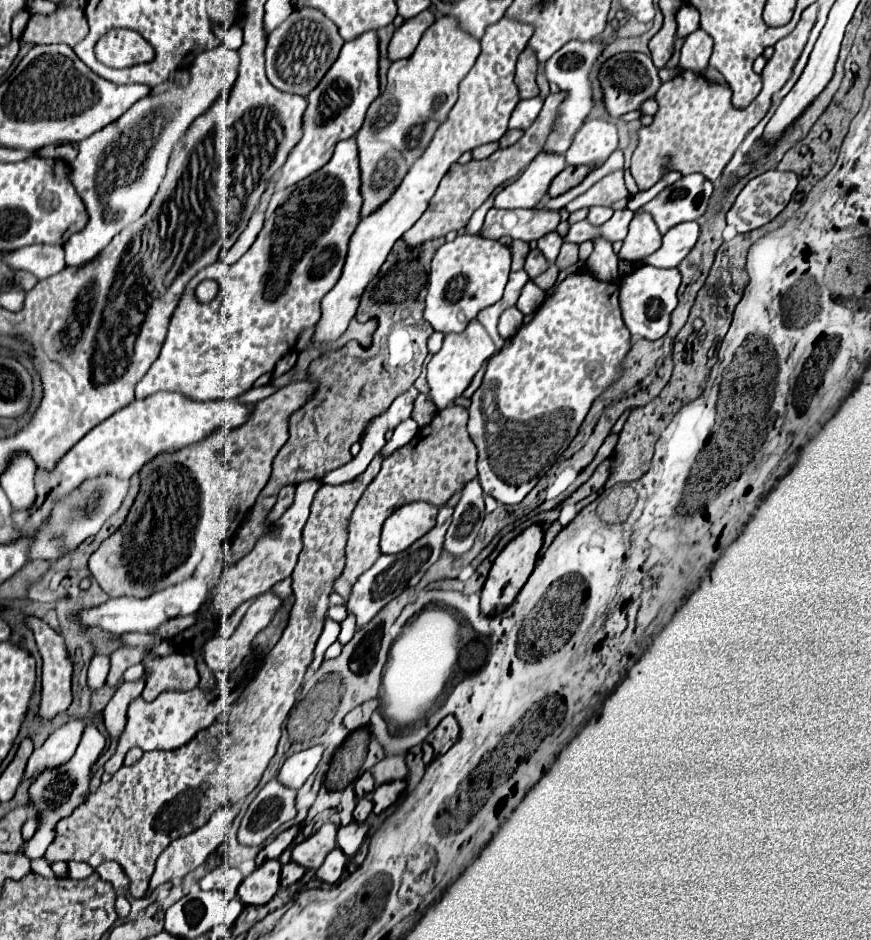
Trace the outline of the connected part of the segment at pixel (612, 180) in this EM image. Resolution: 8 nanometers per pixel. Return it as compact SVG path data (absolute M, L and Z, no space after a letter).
M617 170L605 178L601 178L591 188L591 196L577 196L577 210L585 206L609 206L613 210L621 210L627 206L629 192L623 182L623 170Z

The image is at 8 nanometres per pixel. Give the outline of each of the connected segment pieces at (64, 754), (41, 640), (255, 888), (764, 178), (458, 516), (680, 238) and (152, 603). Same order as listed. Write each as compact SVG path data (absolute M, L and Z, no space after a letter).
M69 718L63 726L59 726L41 748L37 748L29 762L27 762L27 770L25 770L25 778L35 776L35 772L43 770L43 768L53 768L59 766L63 762L67 762L77 744L81 742L81 736L87 728L87 722L77 722L75 718Z
M27 618L27 626L33 630L37 648L43 658L43 676L41 676L41 716L43 718L53 718L59 712L65 712L73 700L71 692L71 674L73 674L73 664L69 658L69 652L65 648L65 640L59 632L55 632L49 624L45 624L39 618Z
M267 860L253 874L249 874L237 890L241 904L245 906L267 904L279 890L279 872L281 872L281 864L277 860Z
M769 170L753 180L747 182L747 186L741 190L737 196L733 208L727 212L727 224L735 226L737 232L751 232L755 228L765 226L771 222L791 200L791 194L797 188L797 176L791 172L779 172L779 170Z
M473 480L463 488L463 496L455 506L453 522L445 534L443 550L449 552L451 556L461 556L469 552L481 528L483 516L485 516L483 490L479 488L479 482Z
M687 222L687 224L677 224L663 236L663 246L647 256L647 260L637 260L633 262L633 270L639 266L655 266L655 268L675 268L695 246L699 238L699 224L697 222Z
M189 576L169 588L163 588L155 594L151 594L149 598L111 598L105 604L101 604L99 608L89 608L81 612L81 622L87 626L99 626L107 632L113 634L125 634L125 632L151 632L155 630L157 624L163 624L175 616L189 616L199 612L199 608L203 606L203 602L207 600L207 594L211 590L211 582L203 576Z

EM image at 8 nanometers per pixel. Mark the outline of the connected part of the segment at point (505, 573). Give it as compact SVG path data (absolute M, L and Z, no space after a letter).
M535 524L535 526L529 526L525 532L521 532L515 540L511 540L503 548L503 552L497 556L497 560L489 572L489 578L483 586L483 592L481 592L481 612L485 616L501 614L509 604L513 604L515 596L521 592L523 584L527 582L527 578L531 576L531 572L535 568L541 546L543 546L543 528Z

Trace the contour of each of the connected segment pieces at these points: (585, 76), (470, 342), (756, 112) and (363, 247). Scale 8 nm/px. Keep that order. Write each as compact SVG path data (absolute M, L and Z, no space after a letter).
M571 40L567 42L563 48L559 48L545 64L545 76L549 82L555 82L561 92L565 92L565 100L561 102L561 114L557 118L557 122L553 124L545 144L543 144L543 152L551 152L551 154L565 154L567 148L573 142L573 136L579 132L579 128L583 126L585 118L589 116L591 108L593 108L593 92L591 92L591 82L589 82L589 72L595 64L595 60L601 56L601 52L605 50L605 42L581 42L581 40Z
M471 320L471 324L461 334L447 334L445 336L443 348L427 364L427 384L431 388L429 396L431 396L433 404L437 406L437 410L451 406L467 390L467 386L471 384L477 370L483 366L483 362L489 356L495 354L495 350L497 348L495 348L493 340L489 338L485 328L477 320Z
M811 4L807 10L803 10L795 30L775 44L775 54L769 58L761 74L763 90L755 98L755 102L745 110L737 110L731 106L731 90L727 86L719 84L711 86L705 80L705 76L701 76L699 72L685 70L677 74L671 82L665 82L655 98L659 104L659 112L655 114L651 126L643 126L639 130L639 146L631 158L631 174L639 190L647 190L653 184L657 184L665 170L667 172L677 170L681 174L699 172L707 180L715 182L721 176L723 168L733 158L739 144L745 140L745 136L767 114L771 106L771 96L779 92L789 80L793 66L797 64L807 44L815 20L817 20L817 4Z
M501 18L497 24L485 30L481 38L481 54L471 72L461 80L459 98L451 108L451 112L447 114L447 118L439 124L427 150L413 162L407 176L391 194L391 198L385 200L375 212L371 212L371 216L359 222L349 244L343 276L321 302L321 320L317 322L313 344L333 342L347 330L347 324L355 316L355 310L359 306L359 296L363 294L363 288L377 276L393 244L421 218L451 164L455 164L465 152L473 150L475 146L497 142L507 132L509 116L517 106L517 102L521 100L519 90L513 82L515 62L517 56L525 50L533 32L535 28L531 24L513 18Z

